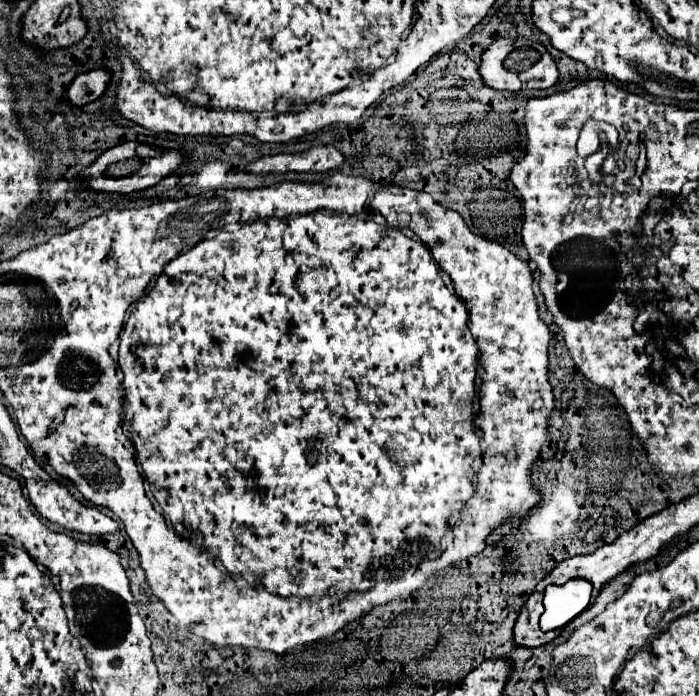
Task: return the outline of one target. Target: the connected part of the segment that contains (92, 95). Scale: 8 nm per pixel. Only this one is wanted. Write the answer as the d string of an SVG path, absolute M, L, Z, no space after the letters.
M98 67L84 75L78 75L64 97L74 105L86 105L90 101L100 99L110 87L110 83L112 83L112 73L106 67Z

